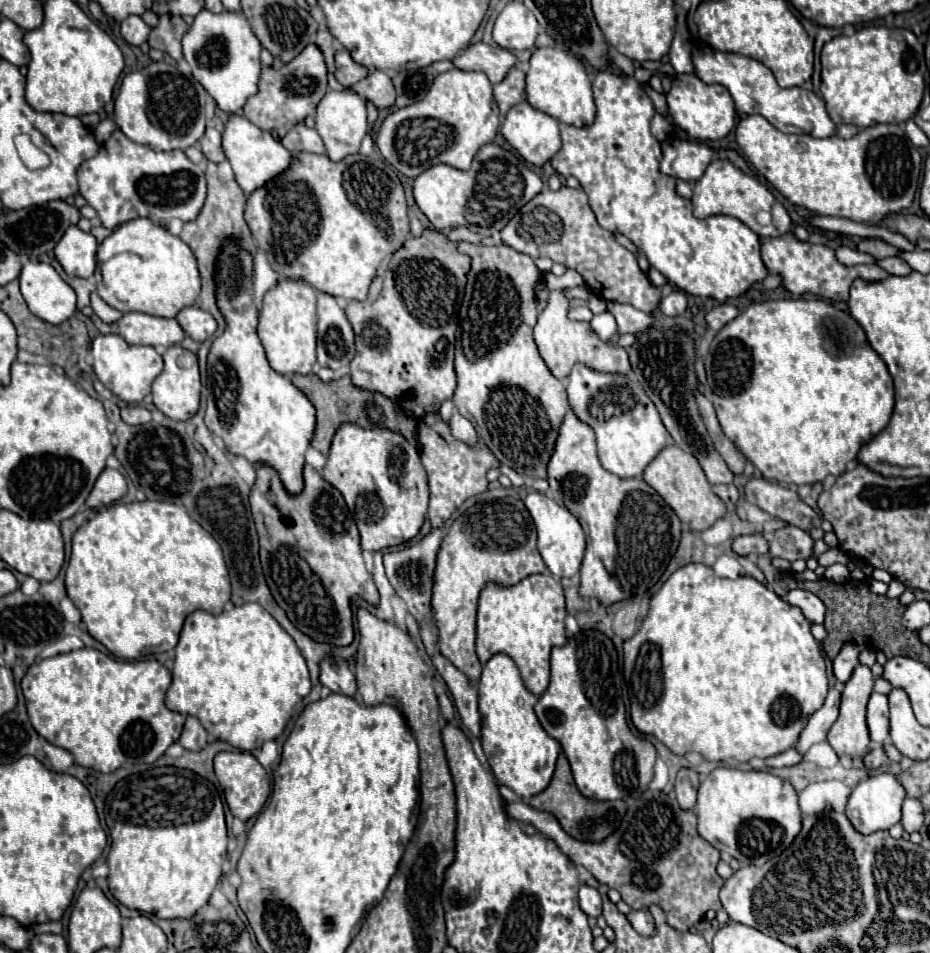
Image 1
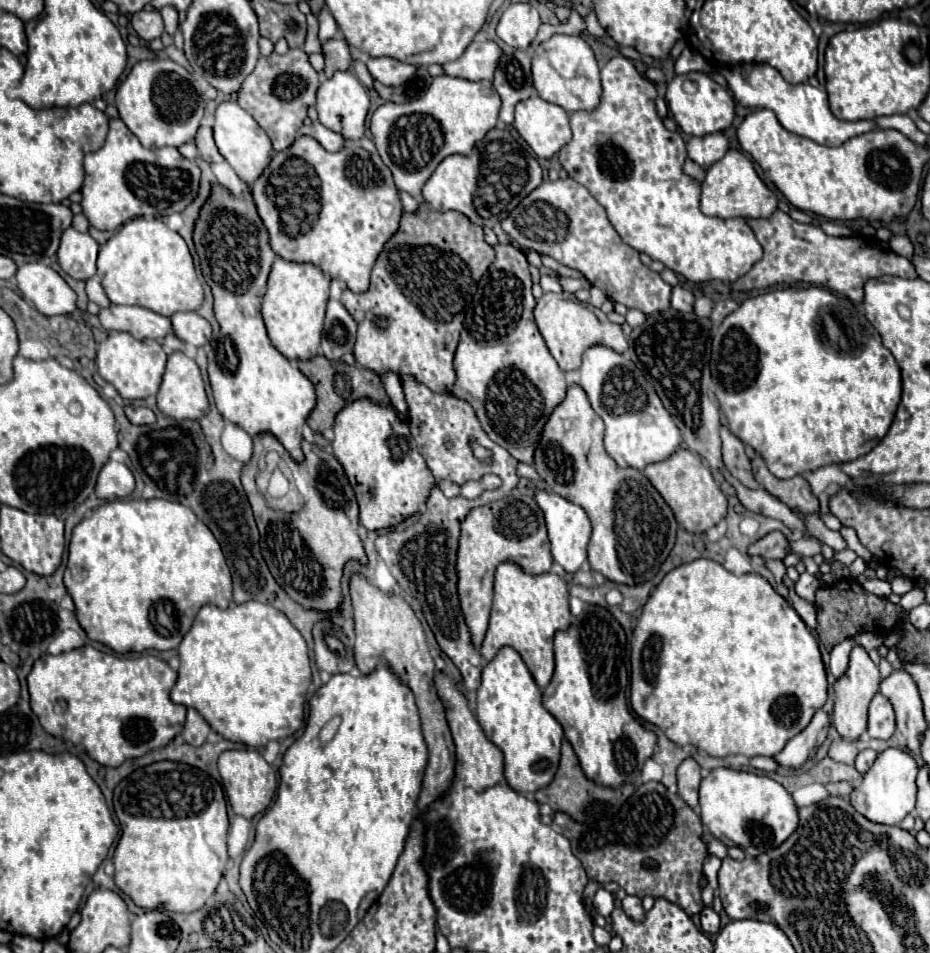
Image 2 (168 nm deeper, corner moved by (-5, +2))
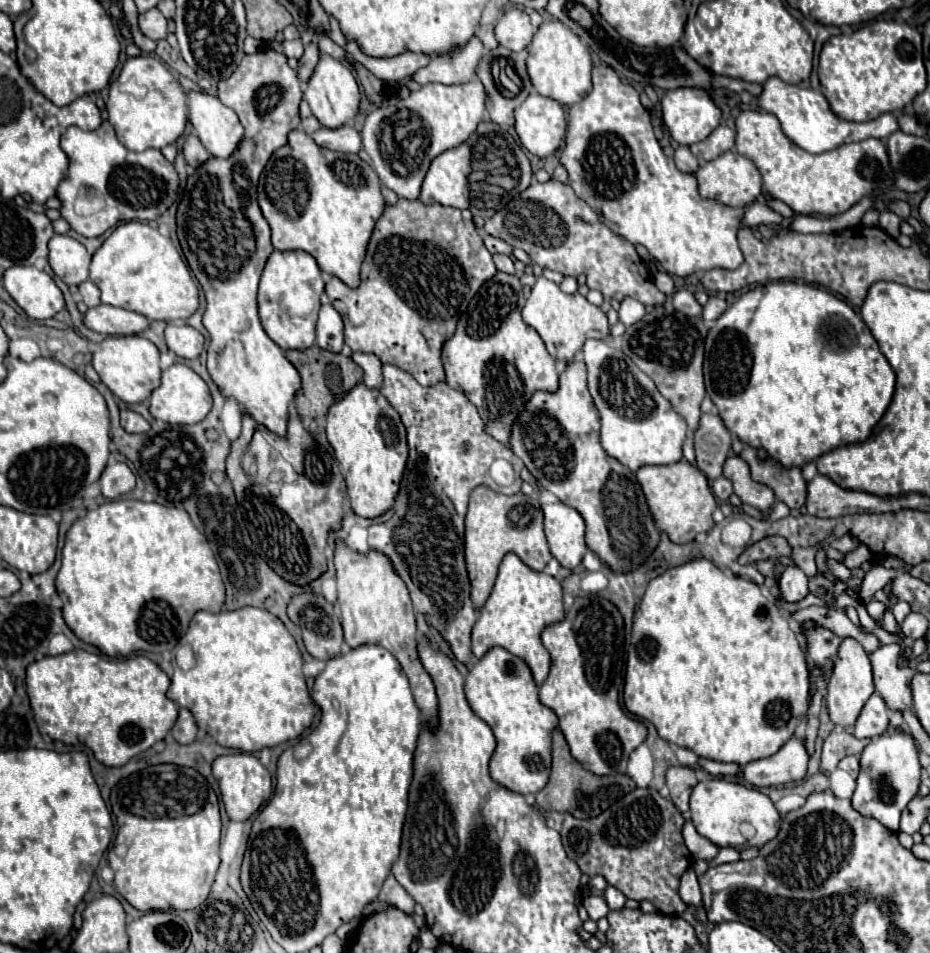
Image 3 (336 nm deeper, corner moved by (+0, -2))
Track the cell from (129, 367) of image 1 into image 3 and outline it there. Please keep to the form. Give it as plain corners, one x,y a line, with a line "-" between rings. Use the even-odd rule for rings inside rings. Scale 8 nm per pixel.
142,335
106,337
96,345
92,365
100,375
100,381
124,403
140,403
160,385
160,353
156,345

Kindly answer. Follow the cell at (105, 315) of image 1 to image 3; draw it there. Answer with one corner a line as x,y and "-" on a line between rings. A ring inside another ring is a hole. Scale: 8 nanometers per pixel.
84,281
78,285
80,289
80,295
82,295
82,301
88,305
88,307
98,307
102,301
100,301
100,291
98,287
92,283
92,281

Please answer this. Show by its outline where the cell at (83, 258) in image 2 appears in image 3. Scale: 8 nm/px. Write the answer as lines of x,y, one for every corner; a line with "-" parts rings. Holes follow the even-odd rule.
54,235
48,243
50,267
66,285
80,285
88,279
90,253
70,235

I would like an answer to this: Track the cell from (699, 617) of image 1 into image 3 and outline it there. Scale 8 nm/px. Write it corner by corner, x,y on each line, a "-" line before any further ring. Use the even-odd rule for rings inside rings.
694,559
680,567
668,569
666,573
654,577
648,583
648,589
634,613
634,627
632,627
632,645
628,651
626,663
626,685
624,685
624,705
630,713
648,719
654,723
658,735
668,743
678,747
686,747
694,751
698,757
724,761
724,763
738,763
746,765
750,761
766,759
774,755
792,735
794,729
804,721
808,705
810,705
810,667
806,661
806,651
802,649
796,633
790,629
788,619
782,615
780,607
772,597
766,597
754,581
746,581
742,577
728,577
708,559

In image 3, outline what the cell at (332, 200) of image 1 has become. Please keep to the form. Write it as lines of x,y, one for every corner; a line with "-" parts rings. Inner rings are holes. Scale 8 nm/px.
296,129
288,135
288,143
266,163
258,181
258,205
272,229
272,245
276,251
306,251
316,259
324,273
336,275
342,283
354,289
360,285
360,265
366,257
374,225
386,207
380,189
382,183
376,171
358,155
326,151
304,131

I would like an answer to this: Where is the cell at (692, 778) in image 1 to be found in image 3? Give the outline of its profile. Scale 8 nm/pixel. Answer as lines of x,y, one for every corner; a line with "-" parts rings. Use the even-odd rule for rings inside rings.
670,767
670,771
666,771
666,785
670,789
670,799
684,815
688,813
688,799
696,783
698,781
692,767

